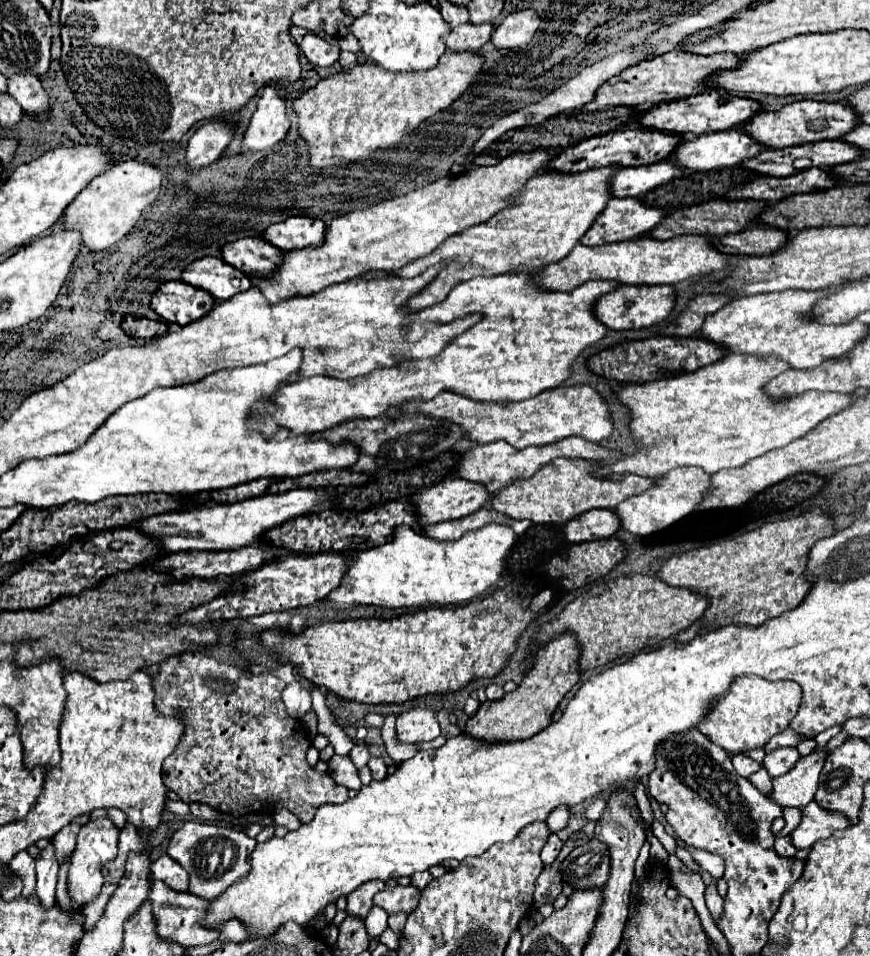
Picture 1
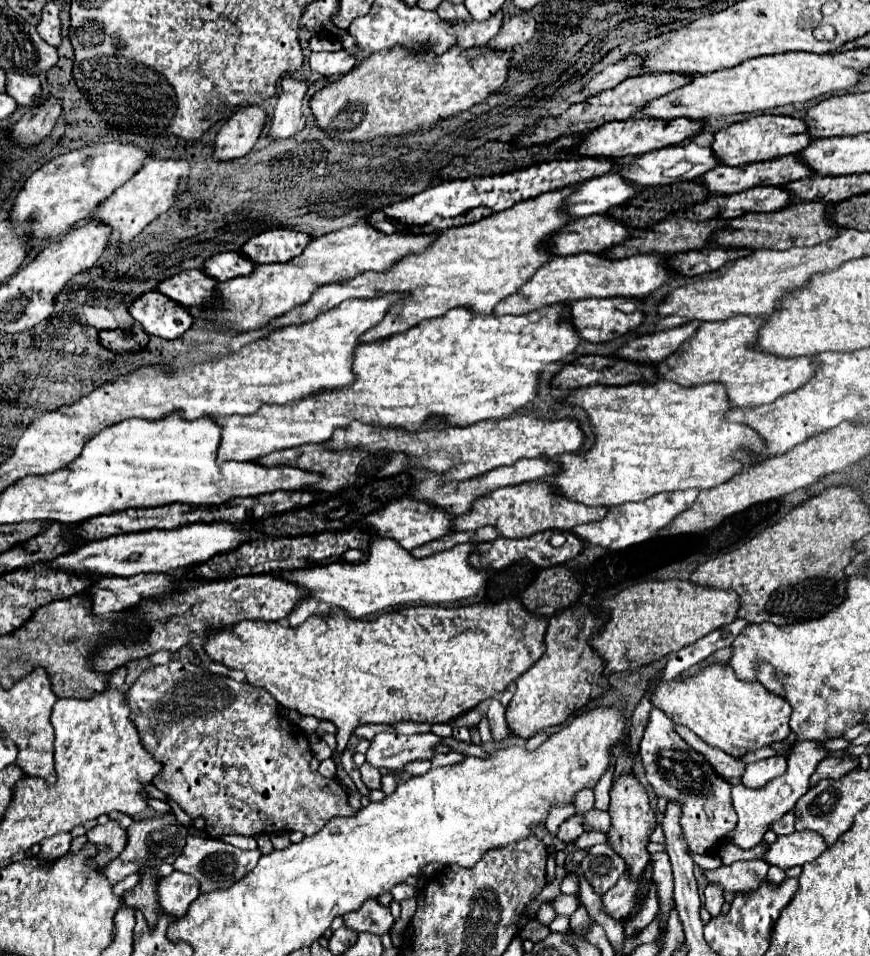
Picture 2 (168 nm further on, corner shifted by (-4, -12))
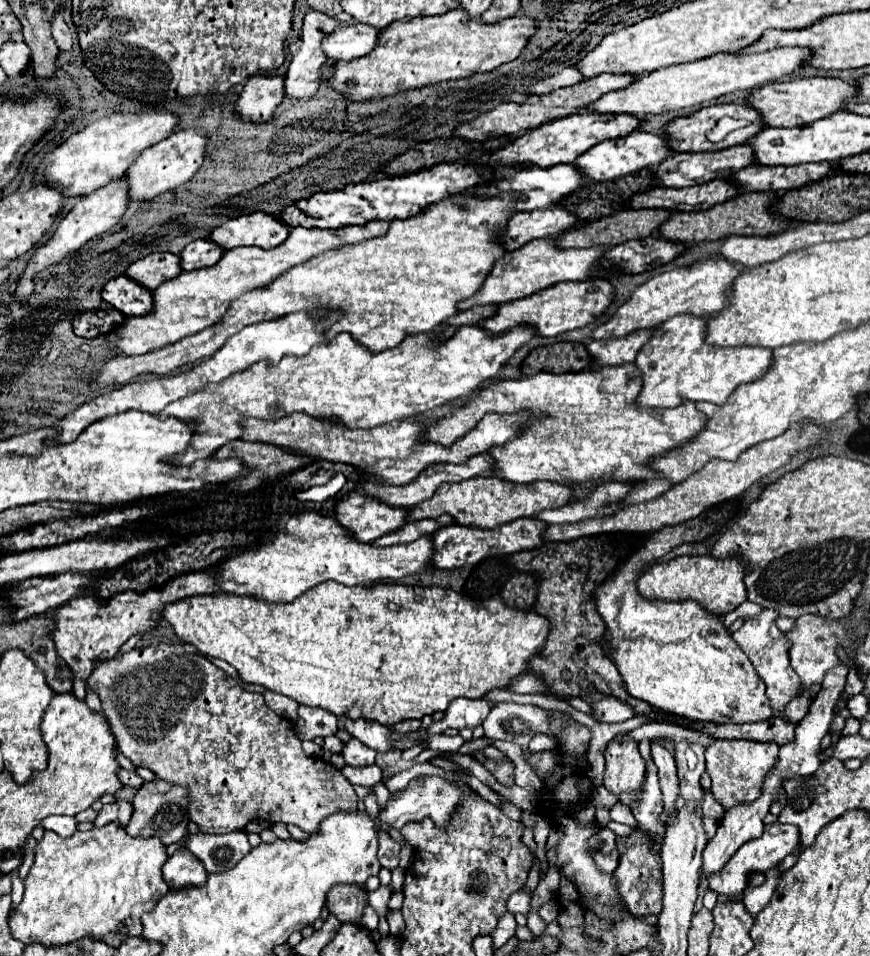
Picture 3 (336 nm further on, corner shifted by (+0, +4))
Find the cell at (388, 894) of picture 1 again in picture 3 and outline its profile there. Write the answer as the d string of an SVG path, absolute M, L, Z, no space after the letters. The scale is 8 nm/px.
M337 884L329 890L329 900L325 908L335 914L341 922L357 924L361 920L361 912L367 904L367 894L353 884Z

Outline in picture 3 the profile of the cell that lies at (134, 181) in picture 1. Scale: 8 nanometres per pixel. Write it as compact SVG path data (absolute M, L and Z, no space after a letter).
M185 128L179 132L173 132L173 136L165 138L161 144L155 144L147 148L129 168L127 180L129 180L129 198L131 200L151 200L163 192L169 192L187 180L193 178L193 174L201 168L201 156L207 148L207 132L205 128Z

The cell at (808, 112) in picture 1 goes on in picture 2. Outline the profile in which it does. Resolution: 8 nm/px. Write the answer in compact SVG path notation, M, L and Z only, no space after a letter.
M753 116L749 120L737 122L729 126L727 130L715 132L715 142L713 142L713 152L717 152L717 158L723 164L729 166L743 166L743 164L753 164L761 160L773 160L781 158L787 154L799 154L803 152L813 138L807 132L805 122L801 118L793 116Z

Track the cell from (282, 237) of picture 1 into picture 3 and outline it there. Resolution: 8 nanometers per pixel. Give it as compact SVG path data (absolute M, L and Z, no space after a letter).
M253 212L217 226L209 234L209 240L223 250L231 250L235 246L259 246L267 250L279 246L289 236L289 230L291 228L279 218Z

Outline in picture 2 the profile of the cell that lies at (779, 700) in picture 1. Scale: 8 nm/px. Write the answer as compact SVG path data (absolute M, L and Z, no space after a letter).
M713 664L683 682L661 680L651 702L673 722L691 728L703 742L733 758L743 758L749 750L783 742L791 734L791 704L757 682L741 682L729 664Z

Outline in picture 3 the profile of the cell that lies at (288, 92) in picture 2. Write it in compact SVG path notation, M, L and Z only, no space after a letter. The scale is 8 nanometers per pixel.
M307 12L305 18L303 18L303 32L301 32L301 38L293 44L293 60L289 64L289 70L287 70L287 76L285 76L285 92L289 98L293 100L303 100L303 98L311 98L321 80L323 80L323 68L327 64L327 56L321 48L321 42L325 36L329 36L335 28L339 26L339 22L327 14L321 14L321 12Z

